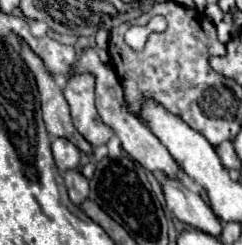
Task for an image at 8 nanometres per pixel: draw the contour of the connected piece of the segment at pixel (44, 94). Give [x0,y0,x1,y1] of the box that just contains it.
[20,43,92,159]

